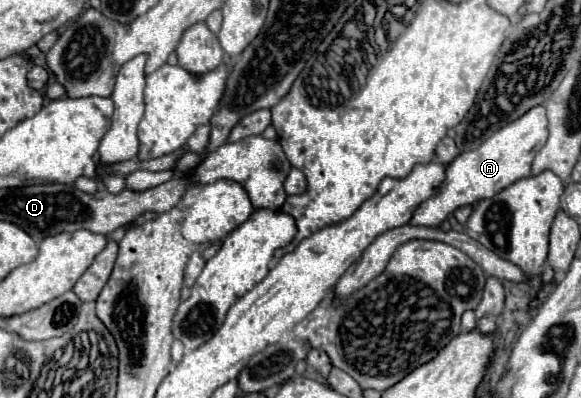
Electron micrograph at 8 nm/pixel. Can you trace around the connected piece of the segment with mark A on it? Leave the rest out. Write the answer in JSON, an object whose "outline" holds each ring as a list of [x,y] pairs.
{"outline":[[[536,106],[528,110],[522,118],[506,124],[498,132],[494,132],[482,146],[462,152],[456,160],[446,166],[446,178],[440,182],[434,196],[426,198],[412,214],[412,226],[438,226],[442,224],[454,210],[462,206],[472,206],[474,202],[482,202],[482,198],[490,198],[490,194],[498,194],[510,186],[510,182],[518,182],[518,178],[526,178],[530,174],[530,164],[536,152],[544,146],[548,138],[548,122],[544,106]]]}

